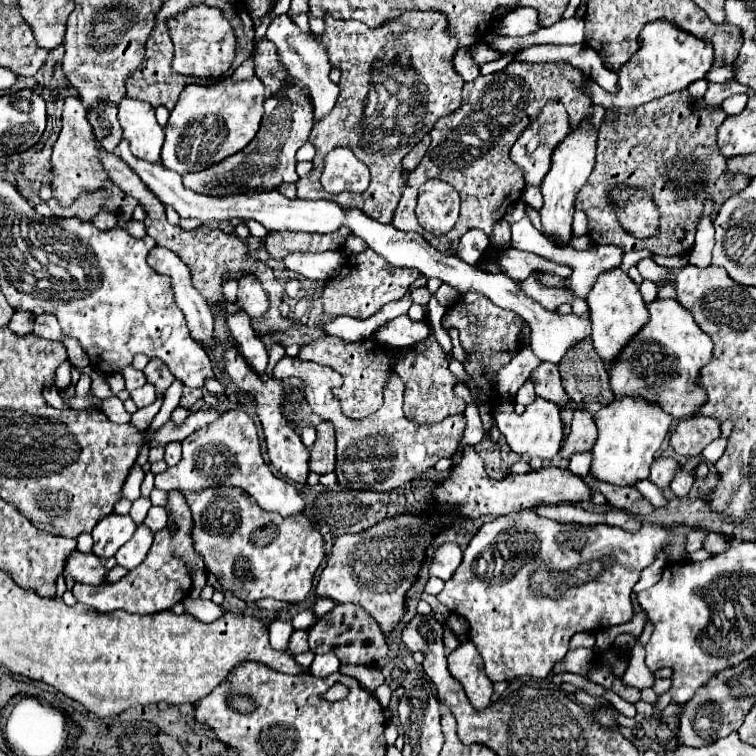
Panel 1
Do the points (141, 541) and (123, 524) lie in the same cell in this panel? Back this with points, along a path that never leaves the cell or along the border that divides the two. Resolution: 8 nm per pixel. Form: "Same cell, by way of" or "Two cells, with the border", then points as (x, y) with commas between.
Two cells, with the border (114, 557), (115, 553), (117, 553), (117, 551), (125, 543), (127, 543), (127, 541), (129, 541), (131, 537), (133, 537), (137, 525)

